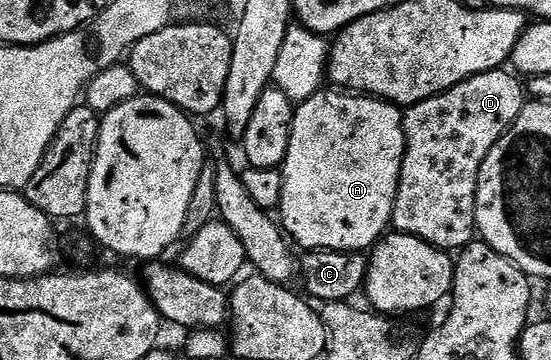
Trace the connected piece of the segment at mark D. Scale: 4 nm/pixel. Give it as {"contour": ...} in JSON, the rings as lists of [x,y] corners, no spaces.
{"contour":[[[507,68],[481,72],[437,96],[421,100],[415,106],[406,107],[403,115],[403,131],[407,143],[399,173],[395,207],[391,213],[391,226],[398,233],[417,236],[438,250],[448,252],[458,252],[473,241],[477,234],[475,197],[485,156],[489,156],[493,144],[501,140],[501,136],[515,123],[517,116],[521,116],[525,105],[525,86],[518,80],[520,81]]]}

